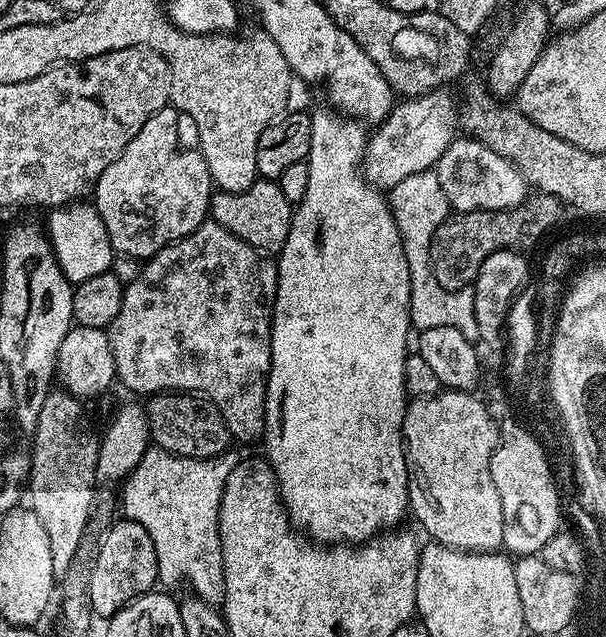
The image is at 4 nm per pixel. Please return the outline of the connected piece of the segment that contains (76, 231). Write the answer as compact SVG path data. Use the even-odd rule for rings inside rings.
M86 201L71 202L68 205L57 206L49 213L51 215L48 223L46 222L46 234L57 262L71 284L78 284L111 270L116 254L111 247L111 240L108 239L107 227L93 204Z

